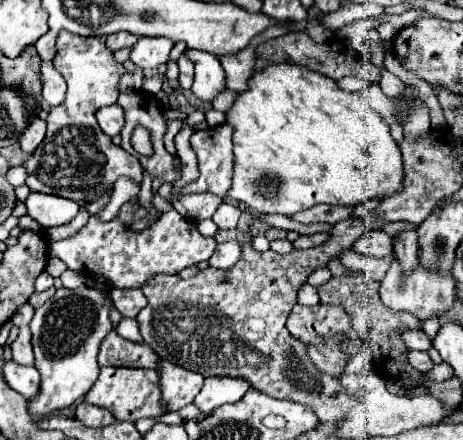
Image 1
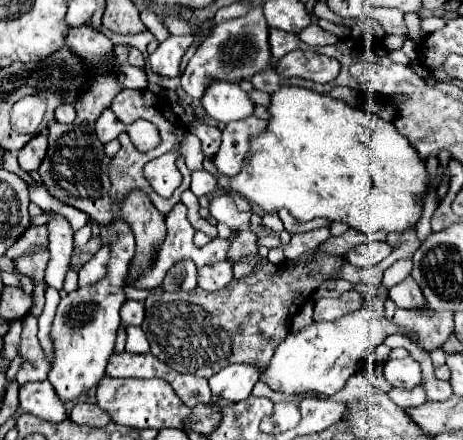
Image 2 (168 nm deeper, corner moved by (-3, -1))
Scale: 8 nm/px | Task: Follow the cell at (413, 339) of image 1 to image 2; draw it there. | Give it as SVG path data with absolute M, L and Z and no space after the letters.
M369 303L363 309L337 319L337 321L315 321L311 327L305 327L299 333L289 333L287 339L275 349L271 365L261 375L273 391L281 393L303 393L303 391L319 391L325 395L335 395L353 375L353 367L365 361L379 343L391 333L403 335L403 329L391 321L383 321L383 317L375 315Z

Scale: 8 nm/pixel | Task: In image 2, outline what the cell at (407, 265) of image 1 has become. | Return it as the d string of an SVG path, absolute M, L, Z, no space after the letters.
M409 275L405 277L401 283L397 283L395 287L389 289L389 297L403 309L407 307L419 307L419 305L425 305L423 301L423 293L421 289L415 285L415 279Z

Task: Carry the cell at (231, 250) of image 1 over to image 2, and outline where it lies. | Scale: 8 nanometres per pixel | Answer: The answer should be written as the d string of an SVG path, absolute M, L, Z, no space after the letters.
M229 259L199 269L199 287L203 287L205 291L223 289L231 279L233 279L233 265Z

